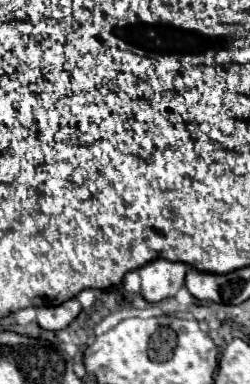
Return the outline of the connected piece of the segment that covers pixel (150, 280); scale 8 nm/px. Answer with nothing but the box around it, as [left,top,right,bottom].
[138,261,188,303]

